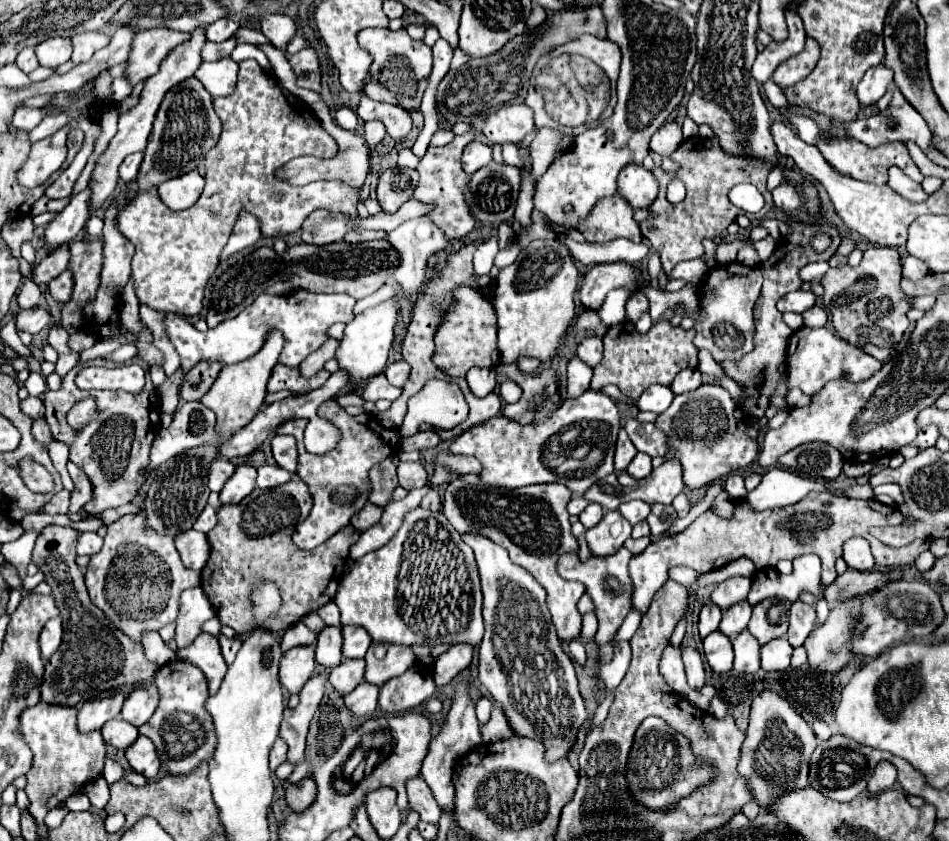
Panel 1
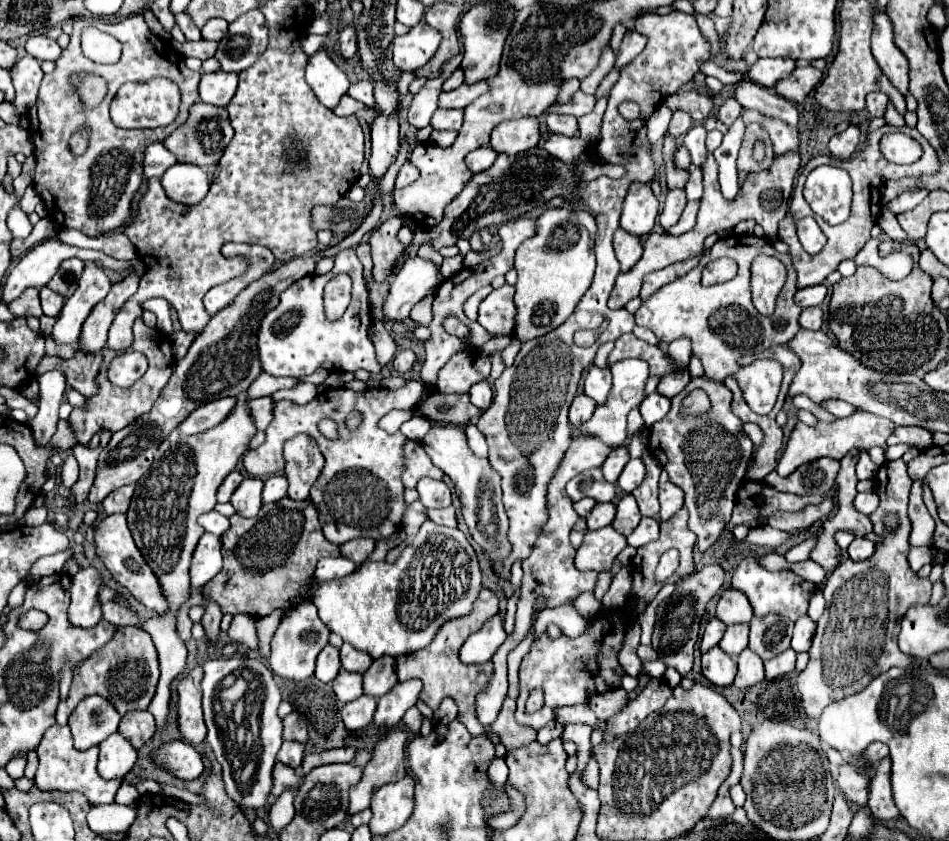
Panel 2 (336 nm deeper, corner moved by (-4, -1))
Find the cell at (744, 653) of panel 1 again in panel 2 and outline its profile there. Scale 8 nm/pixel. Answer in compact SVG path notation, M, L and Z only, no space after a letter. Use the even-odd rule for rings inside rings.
M750 648L742 650L742 654L736 656L736 664L738 664L738 674L736 674L734 686L750 688L760 680L764 680L762 658L758 658L758 654L754 654Z

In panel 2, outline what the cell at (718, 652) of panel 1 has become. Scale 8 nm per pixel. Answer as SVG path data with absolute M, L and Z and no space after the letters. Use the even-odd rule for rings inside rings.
M718 646L702 654L702 674L716 686L728 686L736 678L736 662Z

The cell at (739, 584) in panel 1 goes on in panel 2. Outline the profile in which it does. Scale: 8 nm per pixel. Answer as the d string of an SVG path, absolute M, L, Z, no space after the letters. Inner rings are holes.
M726 588L718 600L716 616L724 624L740 624L740 622L750 622L752 620L752 606L746 598L744 592Z

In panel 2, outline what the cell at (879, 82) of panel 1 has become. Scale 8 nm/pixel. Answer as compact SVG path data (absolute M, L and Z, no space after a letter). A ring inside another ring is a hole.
M870 92L866 96L866 110L872 116L884 116L886 104L888 104L888 96L884 92Z

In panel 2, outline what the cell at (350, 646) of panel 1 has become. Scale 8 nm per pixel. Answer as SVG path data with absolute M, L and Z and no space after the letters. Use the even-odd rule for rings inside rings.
M346 642L340 648L340 660L348 672L360 672L360 674L364 674L372 664L372 656L368 652L356 650L354 646L350 646Z

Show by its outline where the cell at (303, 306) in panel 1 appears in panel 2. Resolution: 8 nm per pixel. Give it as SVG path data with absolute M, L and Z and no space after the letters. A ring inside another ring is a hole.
M352 248L340 250L336 254L334 268L328 274L324 276L310 274L294 282L290 288L282 292L280 304L262 318L258 328L258 356L262 372L272 376L302 378L316 372L322 366L326 370L344 370L344 372L354 372L358 368L364 368L370 374L378 374L374 344L368 338L370 324L372 318L370 318L366 284L362 276L362 264ZM338 274L348 274L352 278L352 302L340 320L328 322L324 316L322 294L326 282L330 282ZM362 296L364 296L364 318L362 318Z

